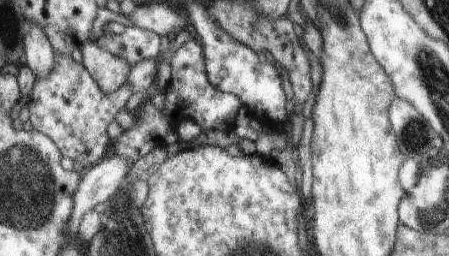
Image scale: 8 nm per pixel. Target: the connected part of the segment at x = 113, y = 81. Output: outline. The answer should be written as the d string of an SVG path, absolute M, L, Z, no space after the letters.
M87 41L81 53L83 53L83 63L101 83L101 87L105 87L105 91L115 93L131 79L135 65L127 57L105 49L97 41Z

